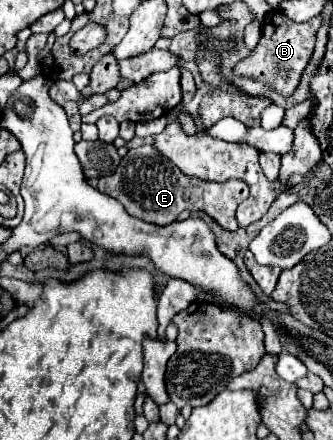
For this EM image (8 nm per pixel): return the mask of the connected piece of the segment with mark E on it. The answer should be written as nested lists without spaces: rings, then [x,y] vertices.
[[[145,144],[139,148],[129,150],[117,170],[109,176],[99,178],[97,188],[115,200],[119,200],[125,210],[151,224],[171,224],[177,220],[177,216],[183,210],[203,210],[209,216],[213,216],[223,228],[227,230],[237,230],[239,224],[235,220],[235,210],[237,206],[249,196],[249,188],[241,180],[229,180],[229,182],[209,182],[209,180],[199,180],[195,176],[183,174],[169,158],[165,158],[155,146]]]

